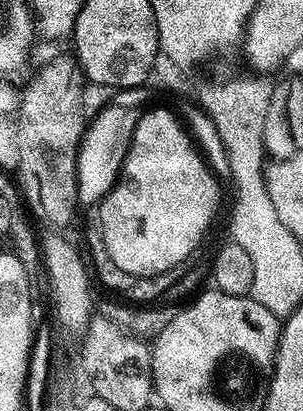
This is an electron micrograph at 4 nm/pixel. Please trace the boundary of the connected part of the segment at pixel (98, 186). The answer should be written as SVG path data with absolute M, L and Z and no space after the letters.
M112 102L94 118L92 123L91 121L88 123L84 129L78 152L78 198L80 205L96 205L113 189L140 115L140 111L136 108Z

